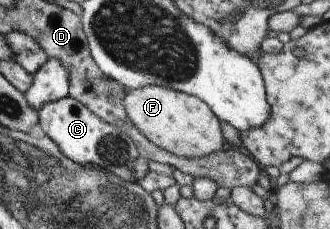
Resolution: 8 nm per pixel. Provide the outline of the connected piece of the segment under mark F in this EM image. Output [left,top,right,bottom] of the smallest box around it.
[123,85,227,160]

